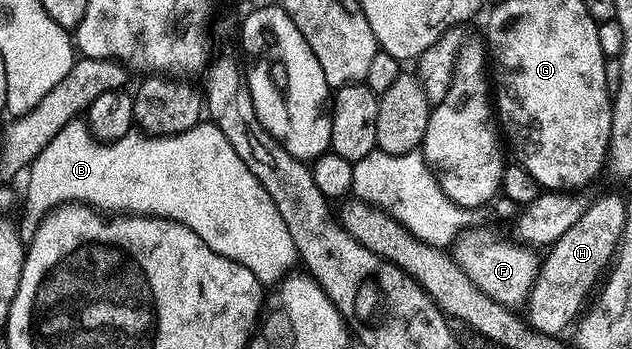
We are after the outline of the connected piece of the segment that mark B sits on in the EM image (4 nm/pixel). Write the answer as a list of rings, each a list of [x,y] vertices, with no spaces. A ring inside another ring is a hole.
[[[77,120],[66,124],[26,171],[28,199],[24,202],[24,215],[18,218],[20,237],[31,239],[40,222],[61,204],[87,204],[101,212],[127,212],[132,216],[171,218],[172,221],[190,228],[218,256],[250,268],[262,284],[279,284],[289,277],[292,265],[297,265],[298,255],[290,231],[282,220],[270,192],[258,184],[254,172],[242,164],[242,156],[230,148],[230,140],[211,121],[202,120],[194,128],[181,134],[145,136],[133,132],[117,142],[97,142],[88,131],[88,123]]]

